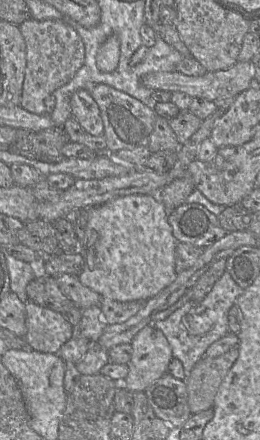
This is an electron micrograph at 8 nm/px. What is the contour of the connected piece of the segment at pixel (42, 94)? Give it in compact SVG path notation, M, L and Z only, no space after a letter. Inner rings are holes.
M29 18L19 25L26 46L26 68L19 106L26 111L44 115L44 101L55 90L67 84L82 67L84 43L72 26L64 20L35 20Z

